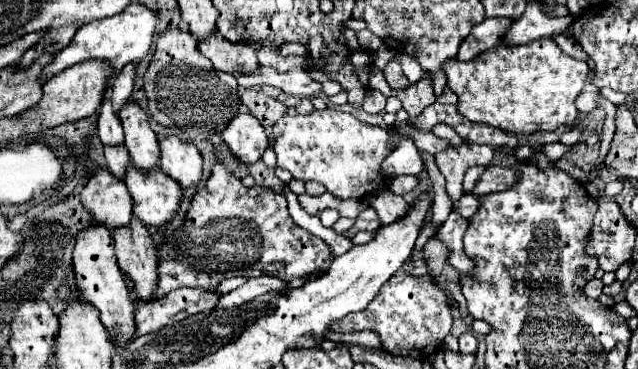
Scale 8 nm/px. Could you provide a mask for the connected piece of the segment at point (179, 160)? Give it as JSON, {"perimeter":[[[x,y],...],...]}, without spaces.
{"perimeter":[[[175,135],[161,137],[159,147],[161,147],[159,167],[183,189],[195,187],[201,179],[201,163],[203,163],[199,149],[193,143],[183,143]]]}

